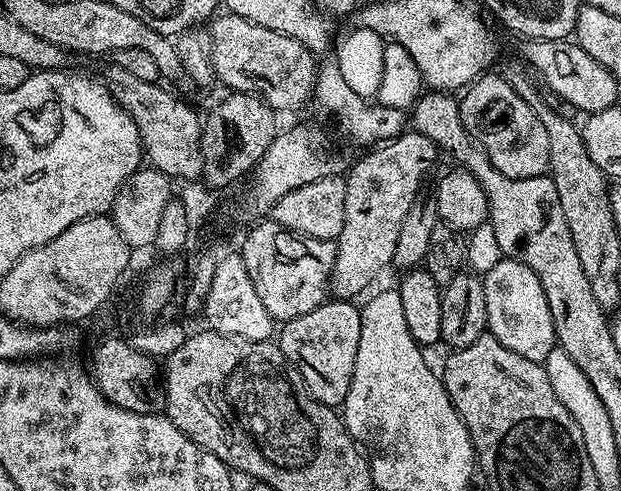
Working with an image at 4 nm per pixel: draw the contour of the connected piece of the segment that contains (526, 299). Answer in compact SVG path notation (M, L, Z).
M507 256L490 267L481 279L487 309L486 329L501 340L505 348L517 352L517 356L525 356L540 364L546 363L552 357L551 349L557 346L557 319L551 314L545 288L536 270L522 260Z

